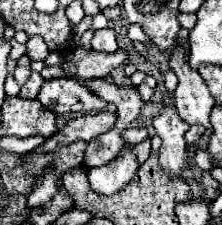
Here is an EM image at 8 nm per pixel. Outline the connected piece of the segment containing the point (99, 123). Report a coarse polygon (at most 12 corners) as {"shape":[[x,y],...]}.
{"shape":[[114,112],[70,120],[32,152],[56,152],[76,140],[90,142],[116,122]]}

